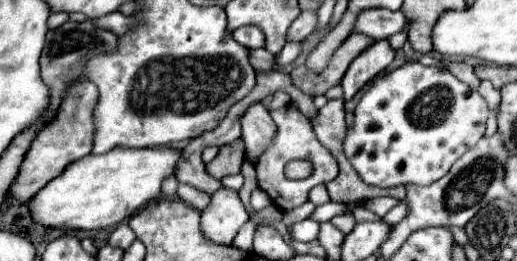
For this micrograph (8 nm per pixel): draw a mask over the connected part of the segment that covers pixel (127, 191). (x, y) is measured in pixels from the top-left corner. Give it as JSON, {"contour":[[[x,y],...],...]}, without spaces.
{"contour":[[[114,148],[104,156],[88,154],[72,162],[60,176],[50,180],[30,202],[30,216],[44,228],[58,230],[104,230],[128,218],[134,210],[160,196],[160,184],[168,174],[174,174],[174,166],[180,158],[180,150],[172,148]]]}

